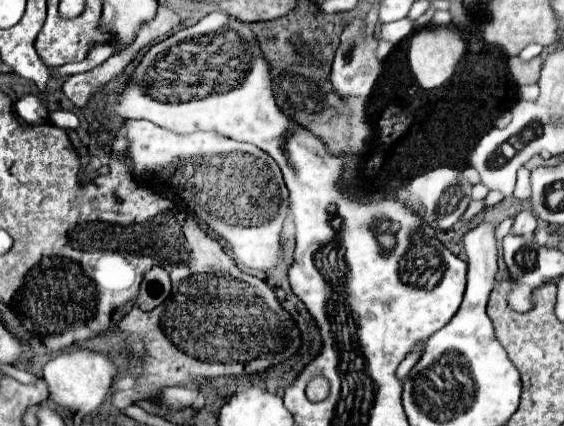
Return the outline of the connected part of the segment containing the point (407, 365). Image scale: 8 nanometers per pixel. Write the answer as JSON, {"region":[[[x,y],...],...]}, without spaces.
{"region":[[[417,346],[417,348],[415,348],[415,352],[411,352],[411,354],[409,354],[401,364],[399,364],[399,368],[397,368],[397,376],[399,376],[399,378],[403,378],[403,376],[407,376],[407,374],[409,374],[409,370],[419,362],[421,352],[423,352],[423,347]]]}

